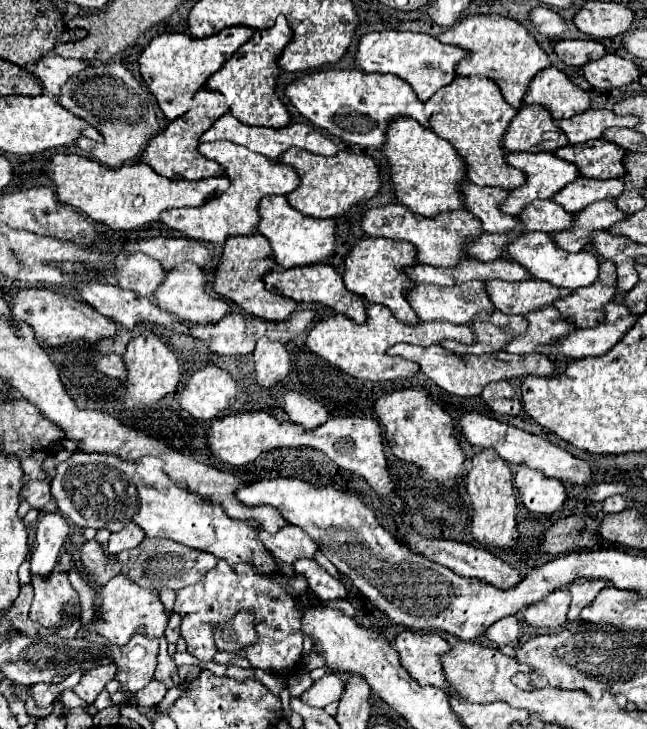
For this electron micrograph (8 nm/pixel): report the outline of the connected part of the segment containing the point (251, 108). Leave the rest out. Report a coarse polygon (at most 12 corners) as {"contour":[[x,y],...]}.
{"contour":[[279,16],[207,80],[243,124],[283,128],[277,62],[293,36]]}

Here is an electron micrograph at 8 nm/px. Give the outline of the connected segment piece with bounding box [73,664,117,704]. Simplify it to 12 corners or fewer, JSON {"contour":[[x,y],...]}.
{"contour":[[115,664],[97,666],[81,676],[73,692],[93,704],[117,674]]}

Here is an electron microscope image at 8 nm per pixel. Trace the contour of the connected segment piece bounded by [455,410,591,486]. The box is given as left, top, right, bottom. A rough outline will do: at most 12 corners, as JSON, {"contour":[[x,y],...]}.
{"contour":[[465,412],[465,440],[509,464],[589,484],[591,468],[559,446],[495,418]]}

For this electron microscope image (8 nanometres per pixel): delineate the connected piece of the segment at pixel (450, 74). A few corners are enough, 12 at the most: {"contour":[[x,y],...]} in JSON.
{"contour":[[371,32],[363,72],[391,72],[421,102],[455,78],[463,48],[429,34]]}

